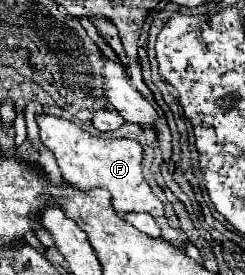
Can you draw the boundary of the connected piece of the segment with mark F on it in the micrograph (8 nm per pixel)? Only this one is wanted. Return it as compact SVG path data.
M40 114L36 122L40 126L40 138L44 146L56 156L64 180L68 180L76 190L106 188L112 194L112 206L118 212L118 216L126 216L130 212L148 212L158 222L164 220L164 204L158 200L158 196L144 180L142 174L144 148L136 140L96 138L78 128L74 122L58 116Z

